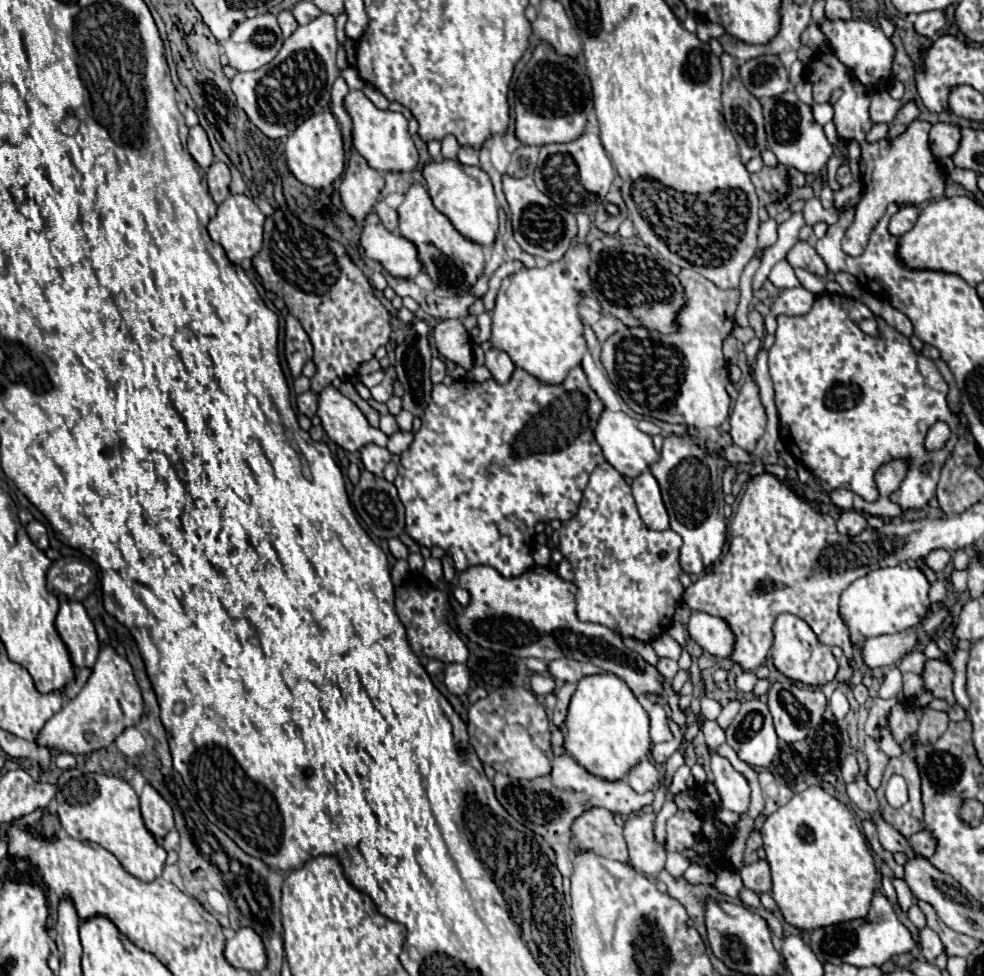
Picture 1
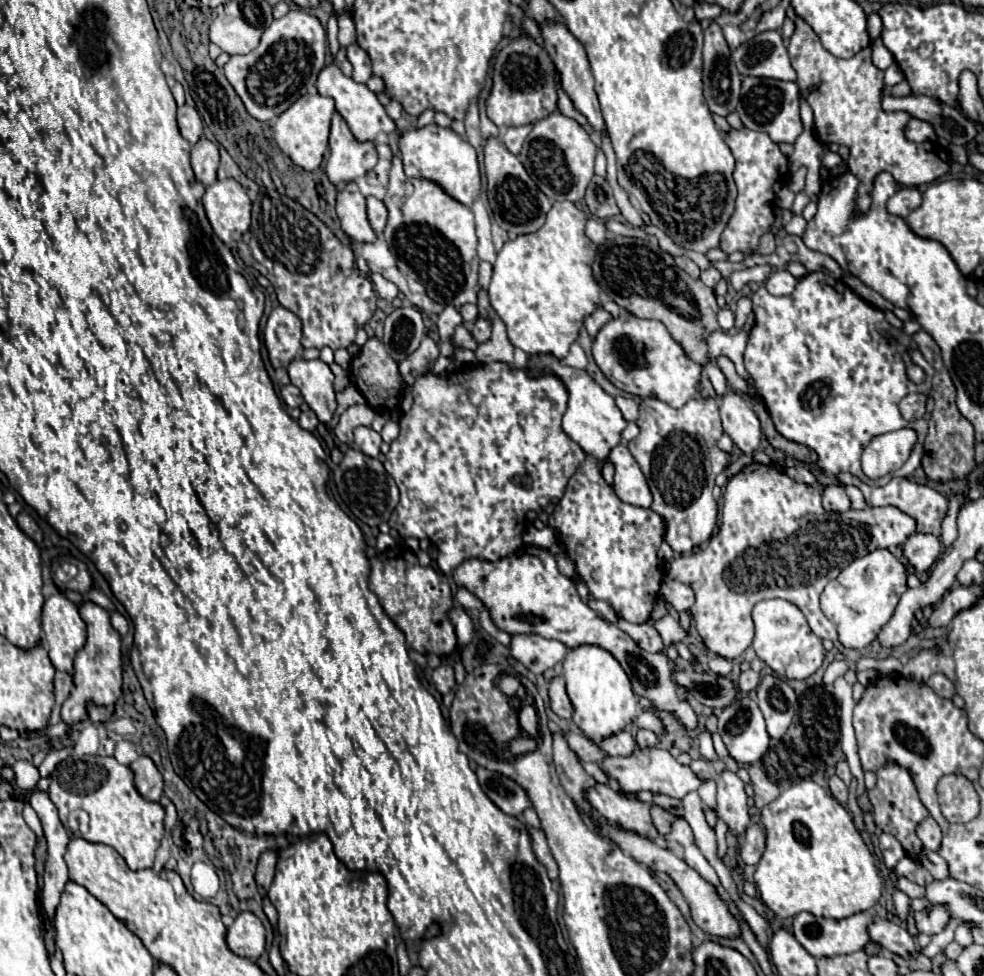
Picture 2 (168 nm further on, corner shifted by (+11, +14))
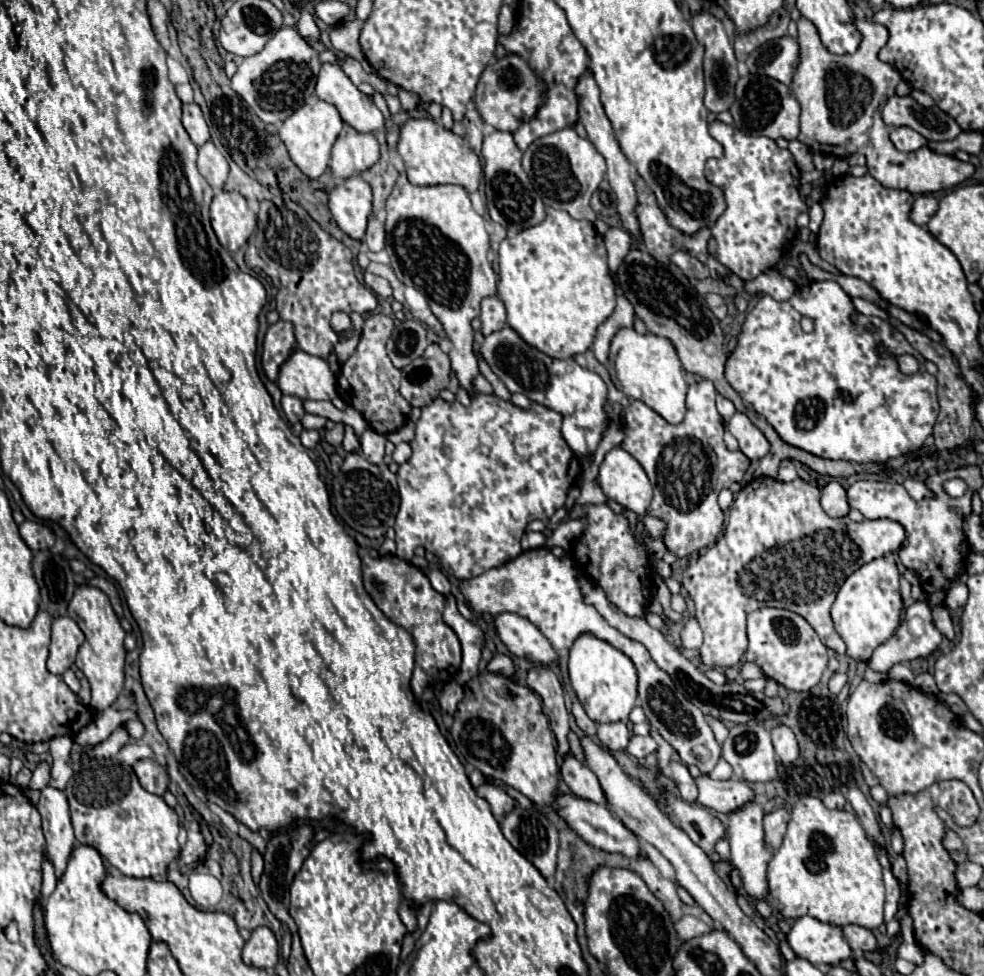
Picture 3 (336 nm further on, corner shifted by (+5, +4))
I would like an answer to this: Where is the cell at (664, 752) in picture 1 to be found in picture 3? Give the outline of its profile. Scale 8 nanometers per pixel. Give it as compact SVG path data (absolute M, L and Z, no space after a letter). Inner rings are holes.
M630 736L626 750L638 760L644 760L648 754L656 752L656 742L652 740L652 736Z

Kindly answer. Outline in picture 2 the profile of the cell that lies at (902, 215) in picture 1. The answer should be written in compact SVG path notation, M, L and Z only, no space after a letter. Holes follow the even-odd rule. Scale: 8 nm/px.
M900 188L886 204L888 212L900 218L906 218L914 208L918 208L922 202L922 196L918 188Z

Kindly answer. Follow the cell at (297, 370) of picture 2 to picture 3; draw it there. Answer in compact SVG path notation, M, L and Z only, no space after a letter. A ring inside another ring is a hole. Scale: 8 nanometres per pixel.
M294 348L292 354L282 362L276 380L282 394L298 396L304 400L334 400L336 398L336 376L328 362Z

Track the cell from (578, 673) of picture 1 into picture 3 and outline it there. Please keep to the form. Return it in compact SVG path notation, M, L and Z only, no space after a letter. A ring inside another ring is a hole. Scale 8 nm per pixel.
M500 612L492 614L490 624L514 656L526 656L534 664L550 664L556 658L550 642L530 620L512 612Z

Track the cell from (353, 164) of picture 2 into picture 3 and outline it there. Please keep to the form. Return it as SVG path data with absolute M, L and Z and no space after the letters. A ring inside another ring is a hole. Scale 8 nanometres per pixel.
M344 124L332 146L330 170L336 178L350 178L370 168L370 164L376 164L378 156L380 148L374 134L362 134L352 126Z

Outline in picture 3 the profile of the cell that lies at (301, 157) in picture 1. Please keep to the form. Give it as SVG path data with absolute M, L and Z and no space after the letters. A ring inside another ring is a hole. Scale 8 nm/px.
M318 100L314 106L304 104L302 108L298 108L292 116L288 116L280 128L280 138L286 144L290 158L294 160L294 164L312 180L318 178L326 168L328 168L328 160L330 160L330 150L334 140L338 138L338 132L342 130L342 118L338 114L338 110L324 102Z

